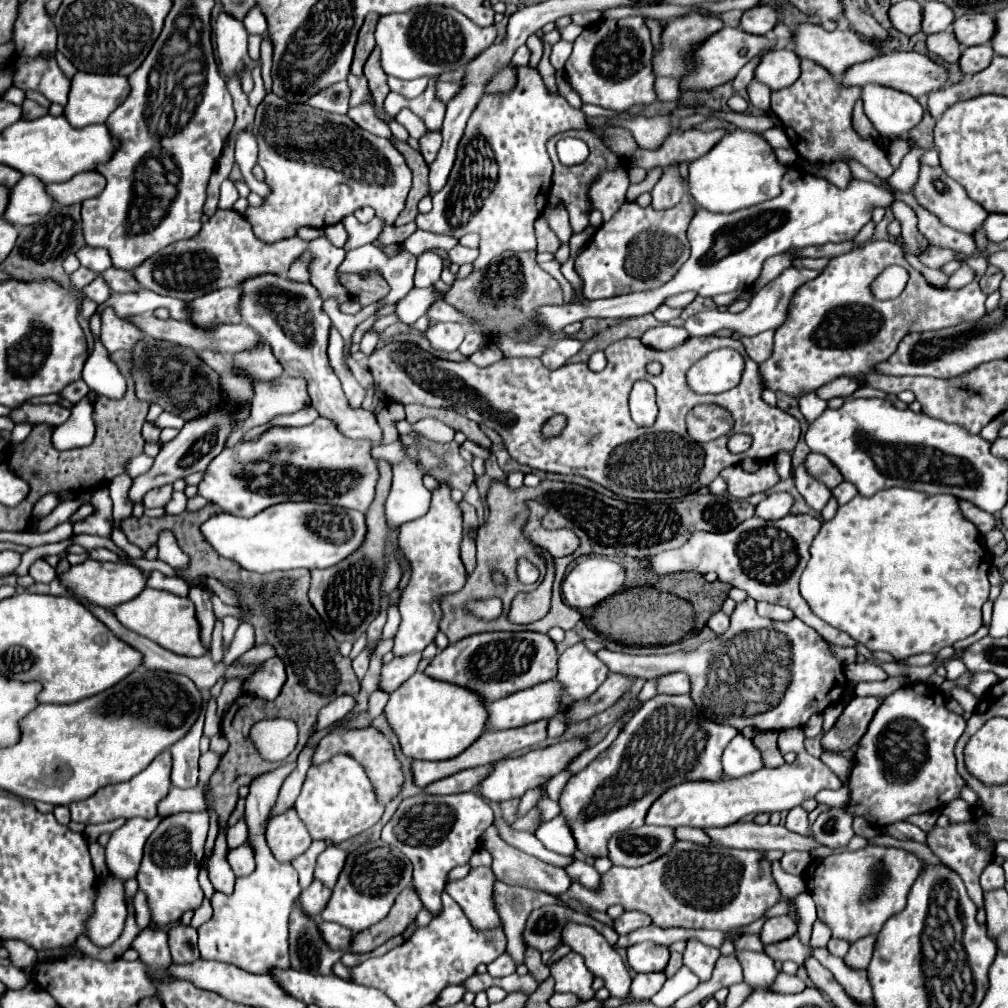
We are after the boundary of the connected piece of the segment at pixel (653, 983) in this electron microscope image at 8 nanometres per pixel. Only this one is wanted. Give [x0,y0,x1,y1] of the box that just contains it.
[630,972,666,1000]

